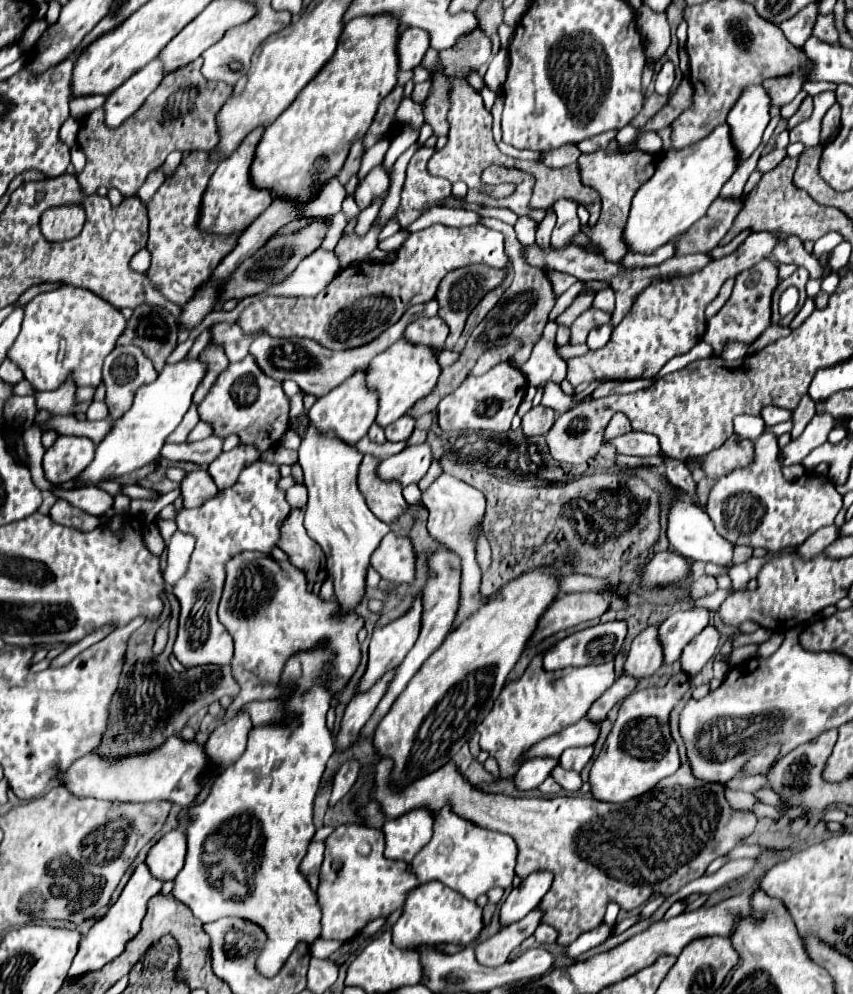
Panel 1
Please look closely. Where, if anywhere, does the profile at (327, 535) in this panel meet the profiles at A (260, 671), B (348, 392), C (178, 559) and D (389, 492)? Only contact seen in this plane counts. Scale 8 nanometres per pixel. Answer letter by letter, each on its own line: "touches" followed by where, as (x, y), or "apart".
A: touches (340, 607)
B: touches (333, 431)
C: apart
D: touches (363, 496)

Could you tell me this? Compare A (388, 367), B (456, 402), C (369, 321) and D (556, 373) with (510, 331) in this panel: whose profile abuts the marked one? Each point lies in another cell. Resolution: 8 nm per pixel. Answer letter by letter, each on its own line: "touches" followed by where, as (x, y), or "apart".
A: touches (428, 395)
B: touches (453, 392)
C: touches (502, 236)
D: touches (534, 344)

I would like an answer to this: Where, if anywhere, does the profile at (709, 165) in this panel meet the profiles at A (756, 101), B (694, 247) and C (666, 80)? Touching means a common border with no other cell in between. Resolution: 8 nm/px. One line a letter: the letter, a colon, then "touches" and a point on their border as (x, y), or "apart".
A: touches (733, 142)
B: touches (699, 218)
C: apart

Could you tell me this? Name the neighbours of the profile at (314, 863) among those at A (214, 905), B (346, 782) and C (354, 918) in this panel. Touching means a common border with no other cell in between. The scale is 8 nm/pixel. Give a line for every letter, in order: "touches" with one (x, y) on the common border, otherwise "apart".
A: touches (303, 873)
B: apart
C: touches (320, 866)

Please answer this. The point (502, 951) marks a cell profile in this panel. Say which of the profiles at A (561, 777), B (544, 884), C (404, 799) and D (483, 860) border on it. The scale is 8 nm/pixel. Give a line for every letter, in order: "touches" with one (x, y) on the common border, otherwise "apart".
A: apart
B: touches (521, 918)
C: touches (543, 913)
D: apart

